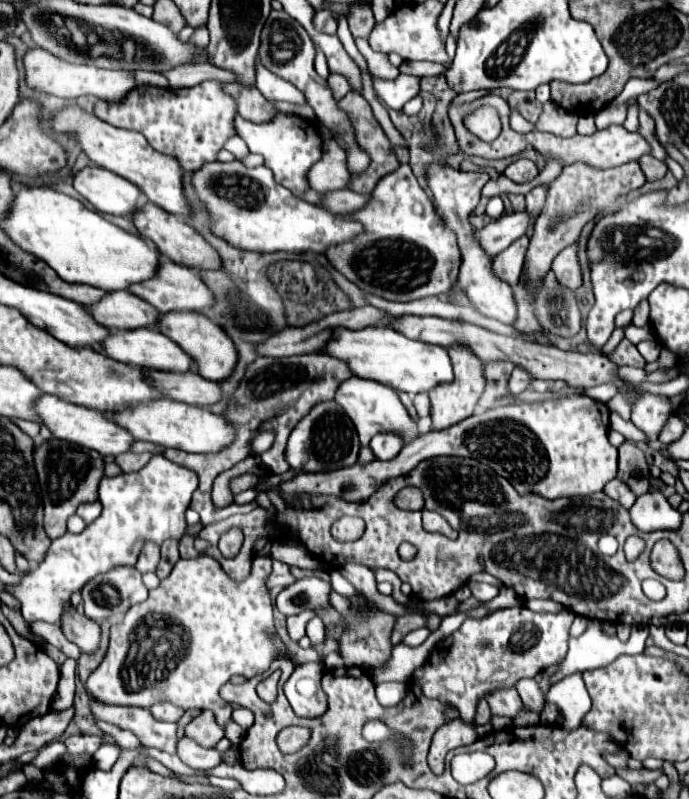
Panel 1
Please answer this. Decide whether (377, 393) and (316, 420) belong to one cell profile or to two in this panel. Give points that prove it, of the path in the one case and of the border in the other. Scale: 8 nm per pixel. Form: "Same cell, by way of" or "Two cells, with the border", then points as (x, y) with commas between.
Two cells, with the border (334, 400), (344, 409), (344, 412), (346, 412), (356, 427), (361, 444), (357, 463)

